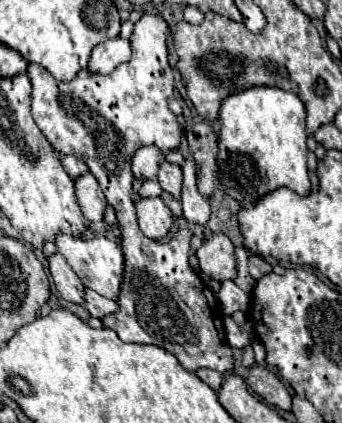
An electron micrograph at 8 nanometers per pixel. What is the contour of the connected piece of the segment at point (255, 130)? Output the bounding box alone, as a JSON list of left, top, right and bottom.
[218,86,310,208]

